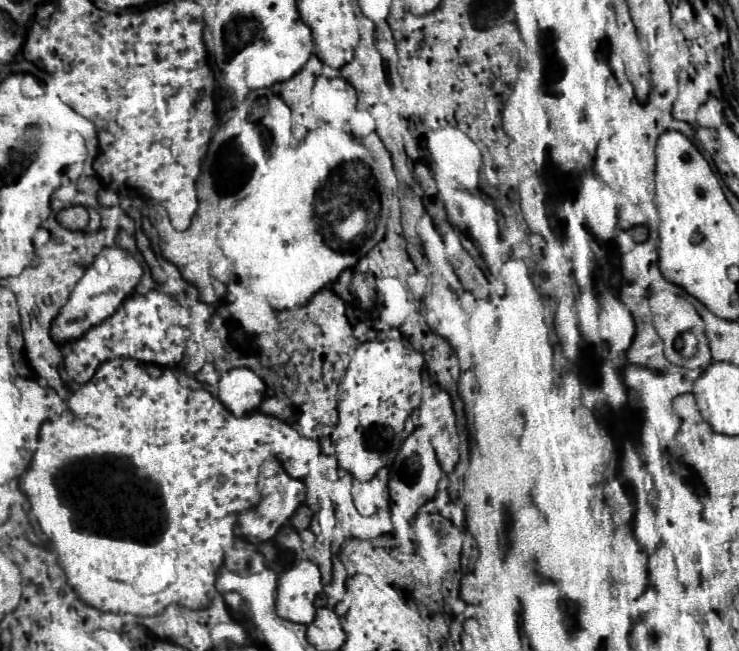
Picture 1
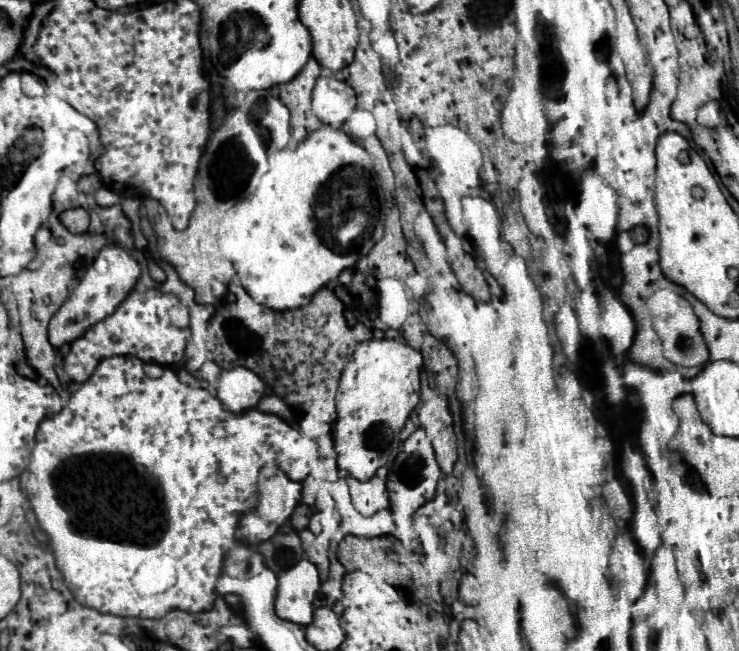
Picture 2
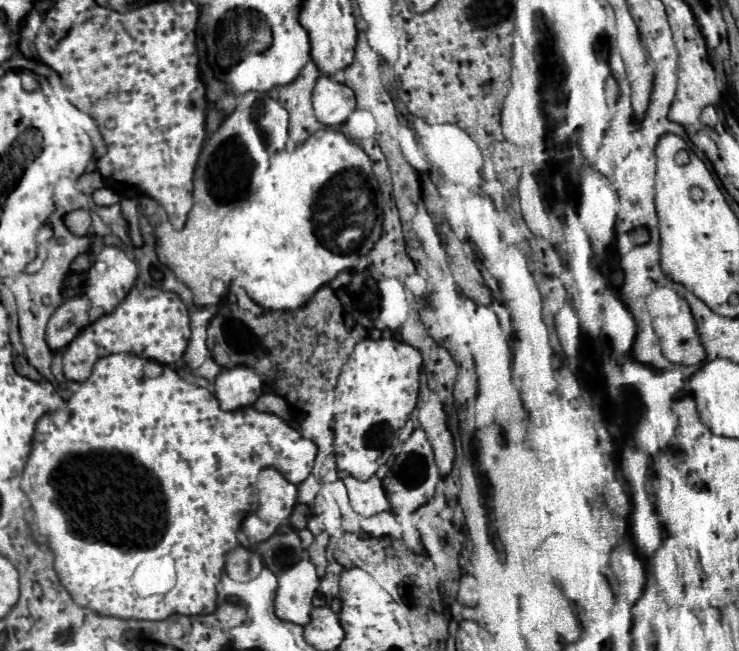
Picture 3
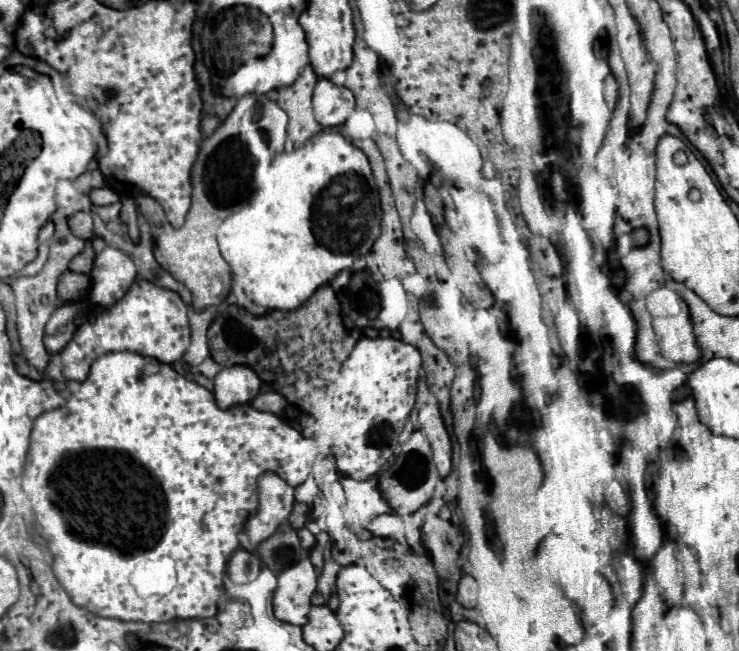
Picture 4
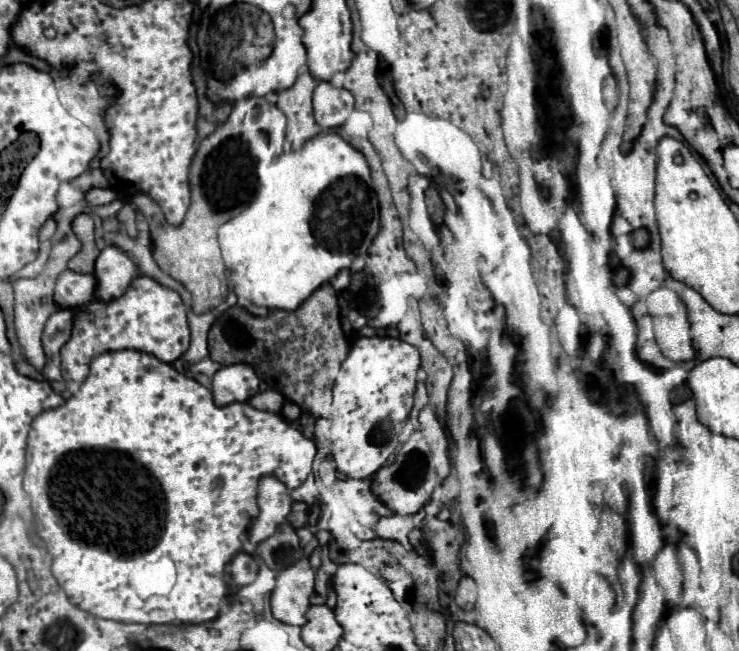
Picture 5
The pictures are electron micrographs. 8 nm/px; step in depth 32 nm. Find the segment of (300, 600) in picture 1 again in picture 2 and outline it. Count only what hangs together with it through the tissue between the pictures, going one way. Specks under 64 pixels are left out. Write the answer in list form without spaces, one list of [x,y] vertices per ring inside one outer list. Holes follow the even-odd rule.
[[[302,560],[278,576],[276,614],[282,620],[308,626],[314,616],[314,596],[320,590],[318,568],[310,560]]]

